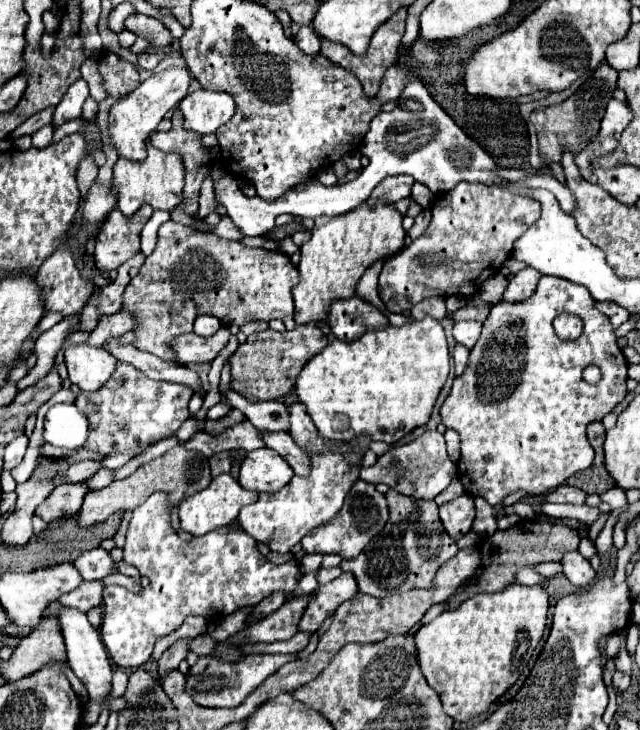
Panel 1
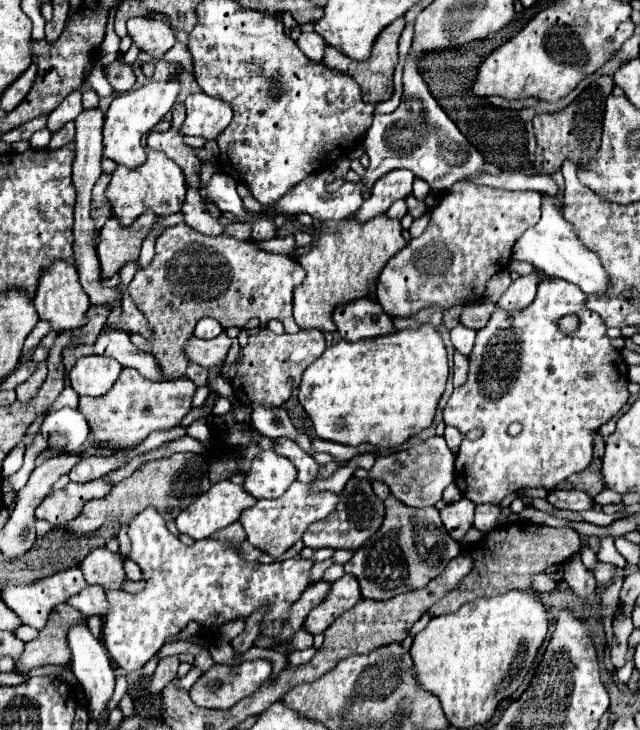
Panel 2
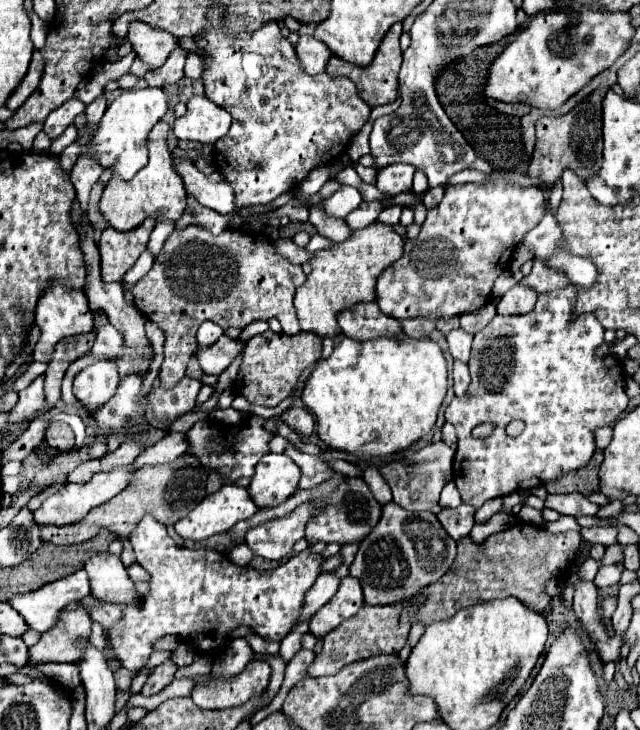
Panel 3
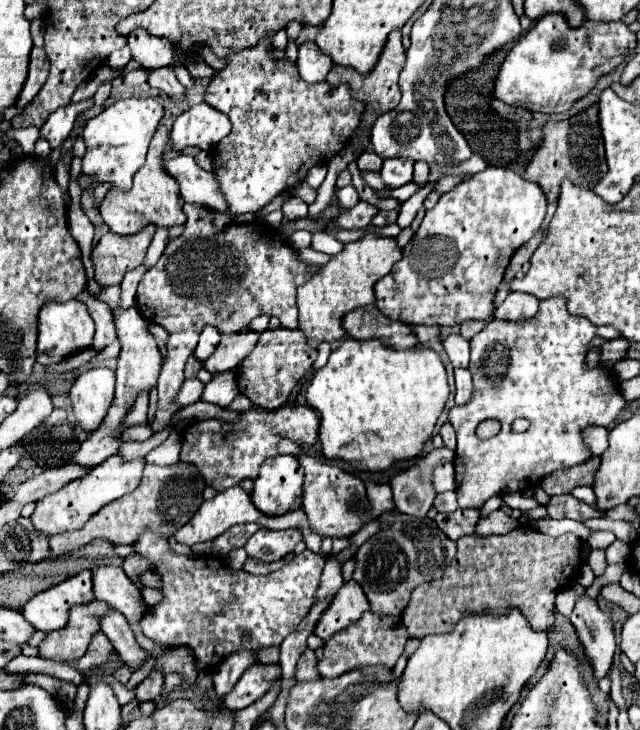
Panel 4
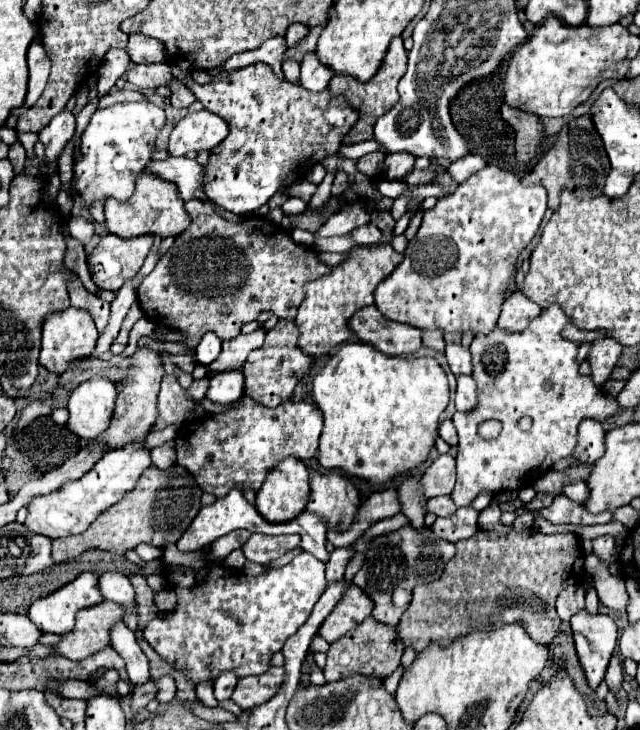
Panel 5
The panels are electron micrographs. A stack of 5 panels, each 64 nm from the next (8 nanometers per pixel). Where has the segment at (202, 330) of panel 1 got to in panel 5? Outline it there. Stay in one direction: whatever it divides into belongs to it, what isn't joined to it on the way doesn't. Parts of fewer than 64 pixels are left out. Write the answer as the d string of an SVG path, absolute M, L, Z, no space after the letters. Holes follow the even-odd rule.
M206 332L204 336L202 336L202 340L200 340L200 344L196 346L196 354L194 354L194 358L200 362L200 364L204 364L204 366L208 366L212 360L216 360L216 356L220 354L220 338L216 338L214 336L214 332Z

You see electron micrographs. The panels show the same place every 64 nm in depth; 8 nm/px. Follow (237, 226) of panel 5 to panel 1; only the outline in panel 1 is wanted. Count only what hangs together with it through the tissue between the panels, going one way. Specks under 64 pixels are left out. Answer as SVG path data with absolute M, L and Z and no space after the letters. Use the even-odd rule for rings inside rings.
M166 222L158 230L158 242L154 252L146 258L140 272L130 280L124 292L122 308L132 312L136 318L134 334L134 346L144 352L152 352L164 360L176 360L172 356L172 350L168 348L168 340L178 334L192 332L192 322L198 314L214 314L224 324L246 324L250 320L272 320L280 318L286 324L286 330L292 330L296 326L294 322L294 300L292 300L292 288L298 284L300 274L298 268L290 262L290 258L282 252L264 250L264 248L248 248L240 242L218 238L210 232L198 232L194 228L182 226L178 222ZM186 260L186 272L184 270ZM164 304L172 304L172 312L164 308Z

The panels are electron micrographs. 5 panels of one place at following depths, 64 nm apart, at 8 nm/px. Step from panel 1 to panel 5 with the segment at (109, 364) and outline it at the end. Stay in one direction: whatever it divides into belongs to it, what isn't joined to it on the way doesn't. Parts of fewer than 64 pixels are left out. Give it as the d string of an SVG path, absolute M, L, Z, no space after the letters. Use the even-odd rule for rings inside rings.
M102 374L78 384L72 390L68 402L68 428L86 440L98 436L108 426L108 420L112 416L116 400L114 388L114 382Z

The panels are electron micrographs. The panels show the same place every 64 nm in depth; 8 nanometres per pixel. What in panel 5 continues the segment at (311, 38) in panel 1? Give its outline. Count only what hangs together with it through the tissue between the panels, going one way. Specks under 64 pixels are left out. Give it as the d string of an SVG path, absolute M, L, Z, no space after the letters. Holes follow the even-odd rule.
M316 52L304 54L304 60L300 64L302 74L300 74L300 84L304 88L312 88L312 92L320 92L328 86L328 80L332 78L332 70L320 62Z

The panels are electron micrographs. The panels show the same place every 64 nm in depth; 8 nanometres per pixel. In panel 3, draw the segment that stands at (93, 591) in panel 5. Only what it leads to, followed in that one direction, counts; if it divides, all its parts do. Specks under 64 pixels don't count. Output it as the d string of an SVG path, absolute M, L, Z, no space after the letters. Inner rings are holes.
M84 570L68 574L60 580L48 582L38 590L26 594L14 594L8 602L26 620L26 624L38 632L44 632L56 622L60 608L90 594L88 576Z

